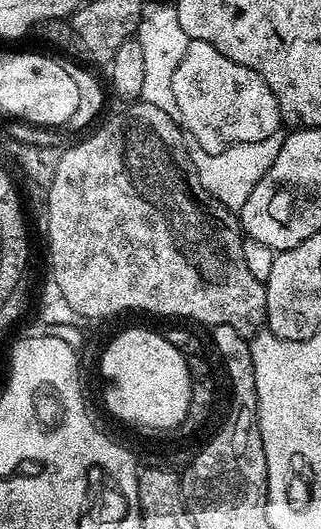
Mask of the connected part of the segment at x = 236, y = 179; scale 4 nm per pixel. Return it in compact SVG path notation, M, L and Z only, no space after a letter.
M273 133L267 139L257 139L255 143L237 143L220 153L204 151L196 141L187 141L187 154L191 165L199 177L201 187L213 195L225 208L238 211L245 207L245 199L253 195L253 187L261 183L265 171L273 167L273 159L277 159L277 151L281 151L284 134Z

